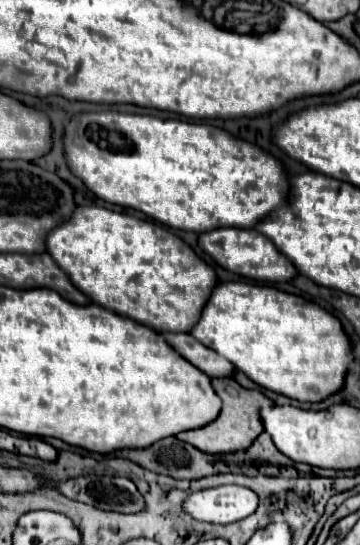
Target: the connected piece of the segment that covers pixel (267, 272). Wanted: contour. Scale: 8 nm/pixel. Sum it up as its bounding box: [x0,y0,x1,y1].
[197,227,297,281]

